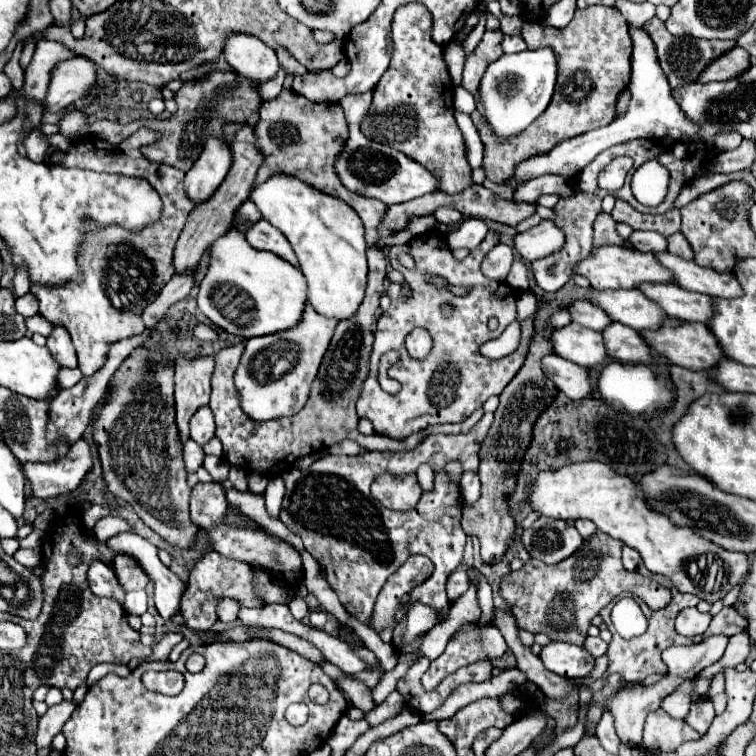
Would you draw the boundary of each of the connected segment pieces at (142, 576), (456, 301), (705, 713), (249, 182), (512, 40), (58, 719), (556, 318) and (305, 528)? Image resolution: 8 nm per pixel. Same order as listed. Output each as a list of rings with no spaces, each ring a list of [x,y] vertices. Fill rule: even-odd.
[[[116,555],[114,557],[114,565],[112,565],[118,583],[122,585],[122,589],[128,591],[138,591],[144,589],[148,585],[148,577],[146,573],[140,569],[140,565],[136,565],[136,561],[132,561],[132,557],[128,555]]]
[[[428,231],[422,237],[412,239],[410,243],[402,245],[402,249],[390,247],[388,261],[394,269],[398,269],[404,275],[404,283],[408,281],[410,295],[404,297],[402,285],[398,285],[398,283],[392,283],[388,287],[388,295],[390,295],[392,303],[390,303],[388,311],[378,319],[378,327],[374,333],[370,375],[368,375],[364,389],[360,393],[360,399],[356,403],[358,417],[370,419],[374,425],[374,433],[386,435],[392,439],[406,439],[414,431],[420,431],[420,429],[426,429],[432,425],[460,423],[466,417],[470,417],[478,407],[482,407],[482,403],[488,397],[500,395],[502,389],[520,371],[520,367],[526,359],[526,353],[528,353],[532,331],[534,331],[532,319],[522,321],[522,337],[520,337],[520,345],[514,353],[510,353],[502,359],[488,359],[478,351],[482,343],[500,337],[502,331],[512,321],[516,321],[518,291],[514,291],[506,283],[490,281],[480,273],[480,263],[484,259],[484,255],[496,243],[498,243],[498,235],[494,231],[488,231],[486,239],[476,249],[472,249],[470,255],[462,261],[456,261],[452,257],[452,251],[448,249],[446,239],[442,235],[438,235],[436,231]],[[402,253],[408,253],[414,259],[416,269],[406,269],[398,261],[398,255],[402,255]],[[424,273],[438,273],[444,279],[448,279],[450,285],[464,287],[466,293],[454,295],[452,291],[446,291],[446,289],[434,289],[432,285],[428,285],[424,281]],[[442,303],[452,303],[456,307],[452,317],[444,317],[440,313]],[[490,317],[496,317],[500,323],[496,331],[488,329]],[[414,327],[428,329],[434,339],[432,353],[424,361],[416,361],[416,359],[408,357],[408,353],[404,349],[404,337]],[[386,351],[400,353],[398,363],[394,363],[388,369],[388,375],[392,379],[400,381],[400,385],[402,385],[398,395],[388,395],[378,385],[378,363],[380,363],[380,355],[384,355]],[[426,415],[436,415],[436,419],[418,419],[418,417],[426,417]]]
[[[706,699],[692,703],[690,713],[686,715],[686,723],[696,729],[700,735],[704,735],[714,719],[714,705],[706,705]]]
[[[242,125],[234,133],[230,149],[232,149],[234,161],[232,161],[232,167],[230,167],[224,183],[218,187],[218,191],[206,203],[202,203],[196,209],[192,209],[192,213],[188,217],[188,223],[186,223],[186,227],[180,233],[180,239],[178,239],[176,249],[174,249],[174,271],[176,273],[192,271],[200,263],[200,259],[204,255],[204,249],[214,239],[218,239],[222,233],[226,233],[230,229],[230,225],[236,223],[236,213],[238,213],[238,209],[242,207],[242,203],[250,195],[250,189],[254,185],[254,179],[256,179],[256,173],[258,173],[258,169],[260,169],[260,165],[264,161],[264,153],[256,145],[256,131],[254,131],[254,127]]]
[[[504,35],[504,39],[500,41],[500,47],[502,47],[504,53],[520,53],[520,51],[526,49],[526,43],[524,43],[524,39],[518,37],[518,35],[514,35],[514,37]]]
[[[62,701],[54,707],[50,707],[38,721],[38,733],[36,733],[36,747],[44,749],[52,743],[54,735],[58,735],[64,727],[64,723],[68,721],[68,717],[72,715],[72,711],[76,709],[74,701]]]
[[[560,309],[558,313],[554,313],[554,315],[546,321],[546,325],[554,327],[554,329],[564,327],[564,325],[568,325],[568,323],[570,323],[570,315],[568,315],[568,311],[566,311],[566,309]]]
[[[484,413],[484,417],[466,435],[464,433],[462,435],[430,435],[422,445],[418,445],[414,449],[414,453],[412,451],[404,451],[404,453],[372,451],[372,453],[364,453],[364,455],[326,455],[326,457],[314,461],[304,471],[300,471],[298,467],[292,467],[290,471],[286,471],[282,475],[284,485],[286,485],[286,495],[282,501],[280,521],[292,533],[300,535],[304,549],[320,563],[322,571],[326,573],[326,581],[332,585],[340,603],[346,607],[346,611],[352,617],[366,623],[372,615],[374,599],[376,599],[378,591],[382,589],[384,579],[388,579],[400,567],[400,563],[404,563],[408,559],[408,555],[420,553],[420,555],[426,555],[434,563],[434,573],[422,585],[416,587],[416,597],[410,597],[408,609],[414,603],[424,603],[438,613],[438,617],[440,617],[438,623],[446,621],[448,611],[450,611],[450,601],[448,601],[444,583],[448,581],[450,573],[462,563],[462,553],[464,553],[464,543],[466,543],[466,533],[460,527],[460,519],[462,519],[460,485],[450,479],[446,465],[452,461],[458,461],[464,471],[478,473],[480,445],[492,425],[492,419],[494,419],[492,413]],[[422,463],[426,463],[434,469],[434,487],[432,487],[432,491],[422,491],[422,497],[414,509],[402,513],[402,511],[386,509],[384,505],[374,501],[374,497],[370,495],[370,485],[378,475],[392,473],[398,477],[406,477],[406,475],[416,473],[416,469]]]

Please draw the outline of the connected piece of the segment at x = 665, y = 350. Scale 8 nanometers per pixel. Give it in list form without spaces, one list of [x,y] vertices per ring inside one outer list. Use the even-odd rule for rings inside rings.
[[[668,317],[668,325],[664,325],[664,329],[658,329],[656,333],[640,333],[640,337],[648,343],[652,351],[664,355],[670,363],[682,365],[692,371],[712,369],[722,357],[718,341],[704,323],[690,323],[690,321],[680,321],[676,317]]]

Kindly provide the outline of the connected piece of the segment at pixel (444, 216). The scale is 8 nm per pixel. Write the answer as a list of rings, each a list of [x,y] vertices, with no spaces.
[[[438,209],[434,213],[434,217],[440,221],[440,223],[448,223],[448,225],[456,225],[460,223],[464,217],[456,211],[456,209]]]

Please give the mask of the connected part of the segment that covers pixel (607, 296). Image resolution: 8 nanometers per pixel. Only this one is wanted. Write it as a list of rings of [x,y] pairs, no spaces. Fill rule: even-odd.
[[[588,289],[588,301],[600,305],[614,321],[620,321],[636,331],[658,329],[666,313],[638,289]]]

